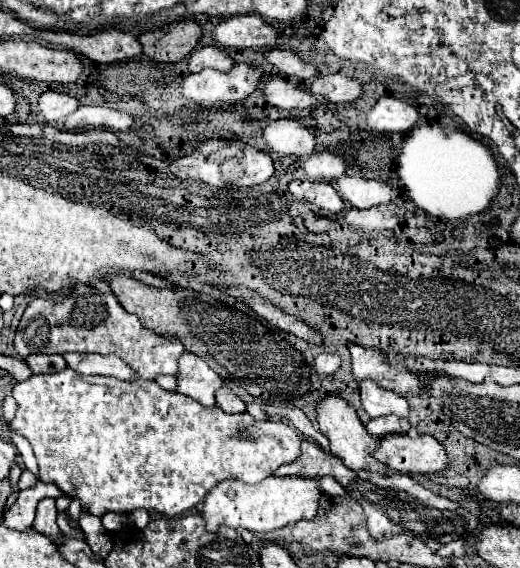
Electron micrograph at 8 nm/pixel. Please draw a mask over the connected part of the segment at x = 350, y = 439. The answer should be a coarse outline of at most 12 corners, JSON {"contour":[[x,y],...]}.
{"contour":[[336,393],[318,401],[316,421],[332,455],[354,471],[388,473],[374,461],[378,439]]}

